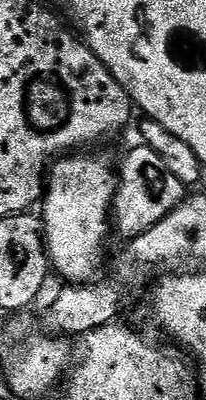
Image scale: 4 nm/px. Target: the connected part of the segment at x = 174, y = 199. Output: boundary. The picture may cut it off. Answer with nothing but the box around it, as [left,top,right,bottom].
[111,144,186,240]

